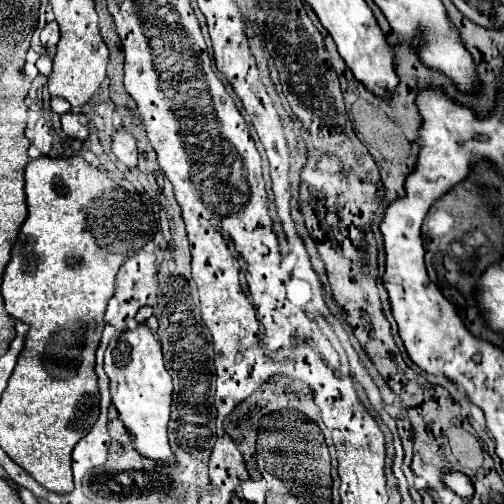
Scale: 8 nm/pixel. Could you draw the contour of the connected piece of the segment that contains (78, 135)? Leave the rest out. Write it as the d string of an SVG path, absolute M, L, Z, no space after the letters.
M67 112L67 114L61 114L61 126L63 126L63 132L69 136L69 138L75 138L75 140L87 140L89 138L89 126L87 126L87 118L83 114L77 114L77 112Z

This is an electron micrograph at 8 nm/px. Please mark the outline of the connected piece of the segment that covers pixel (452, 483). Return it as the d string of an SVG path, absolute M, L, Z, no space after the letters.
M459 472L445 474L443 482L445 482L445 486L455 490L463 498L471 498L471 494L473 494L473 484L471 484L471 480L465 474L459 474Z

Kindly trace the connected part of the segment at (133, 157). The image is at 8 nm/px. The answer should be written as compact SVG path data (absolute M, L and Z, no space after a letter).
M117 130L113 134L113 154L129 168L137 166L137 144L131 134L125 130Z

